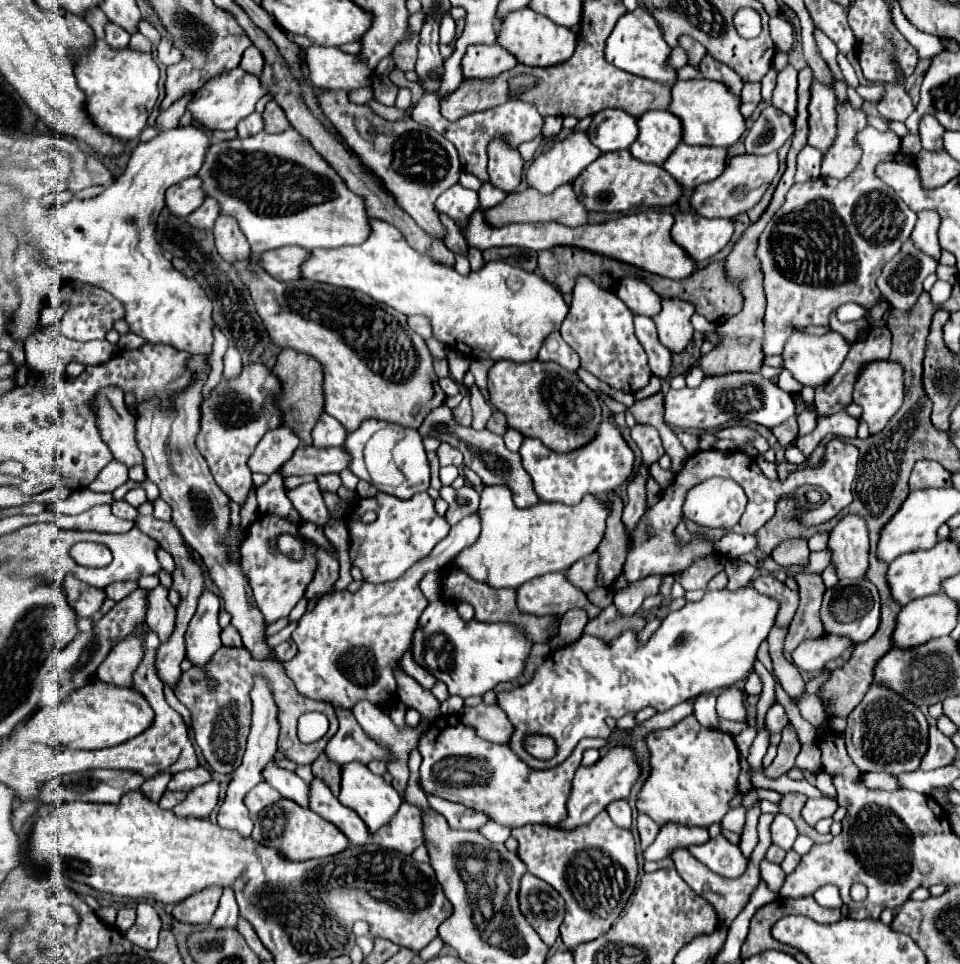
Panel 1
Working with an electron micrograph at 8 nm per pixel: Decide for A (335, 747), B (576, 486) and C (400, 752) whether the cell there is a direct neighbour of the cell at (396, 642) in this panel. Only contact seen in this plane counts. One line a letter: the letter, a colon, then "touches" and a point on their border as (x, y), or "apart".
A: touches (343, 709)
B: apart
C: touches (365, 700)

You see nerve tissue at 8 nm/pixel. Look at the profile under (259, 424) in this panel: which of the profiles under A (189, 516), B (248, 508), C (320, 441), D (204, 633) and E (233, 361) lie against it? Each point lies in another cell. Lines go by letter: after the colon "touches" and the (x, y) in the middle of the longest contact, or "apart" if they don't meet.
A: touches (204, 458)
B: touches (247, 494)
C: apart
D: apart
E: touches (234, 376)

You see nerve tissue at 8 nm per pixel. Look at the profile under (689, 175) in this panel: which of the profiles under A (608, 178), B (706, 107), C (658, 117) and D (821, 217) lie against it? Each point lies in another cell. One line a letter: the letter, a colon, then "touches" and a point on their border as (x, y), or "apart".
A: touches (672, 176)
B: touches (703, 145)
C: touches (670, 154)
D: apart

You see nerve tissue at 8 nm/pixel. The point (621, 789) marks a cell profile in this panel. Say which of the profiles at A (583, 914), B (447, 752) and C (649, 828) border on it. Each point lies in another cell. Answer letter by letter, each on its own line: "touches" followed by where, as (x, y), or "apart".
A: touches (579, 825)
B: touches (568, 796)
C: apart

